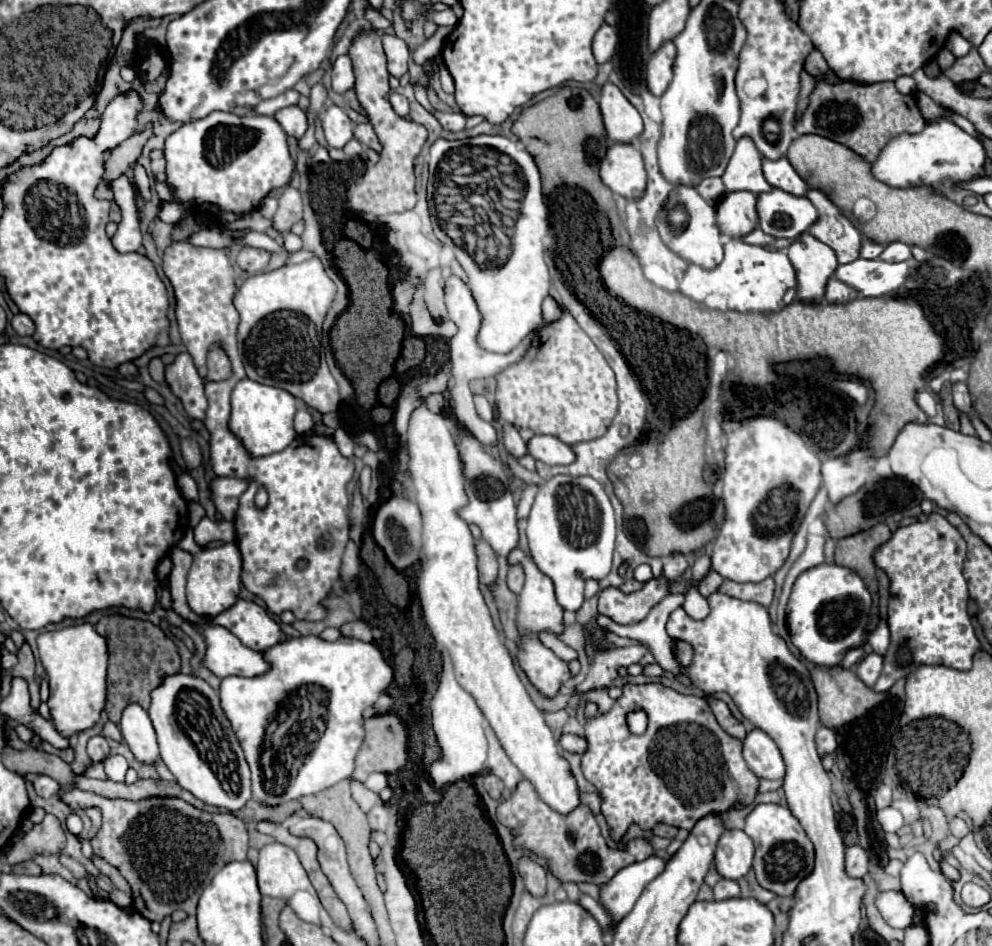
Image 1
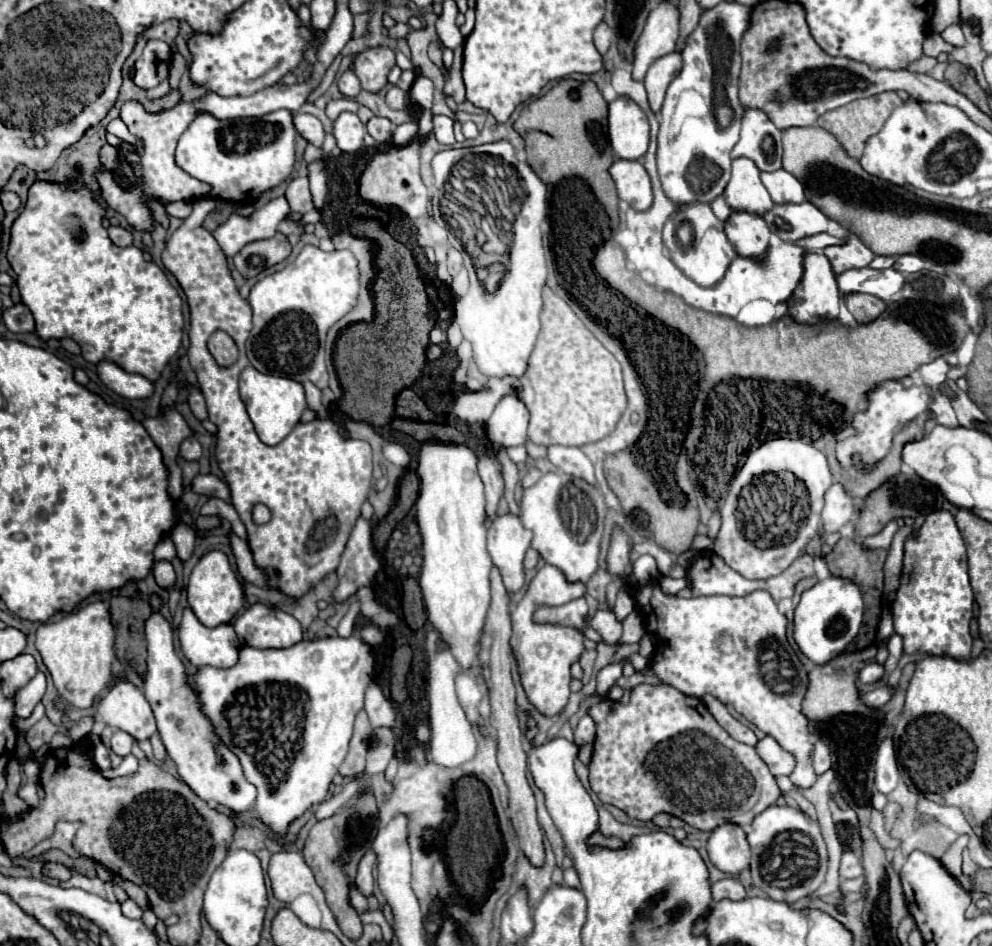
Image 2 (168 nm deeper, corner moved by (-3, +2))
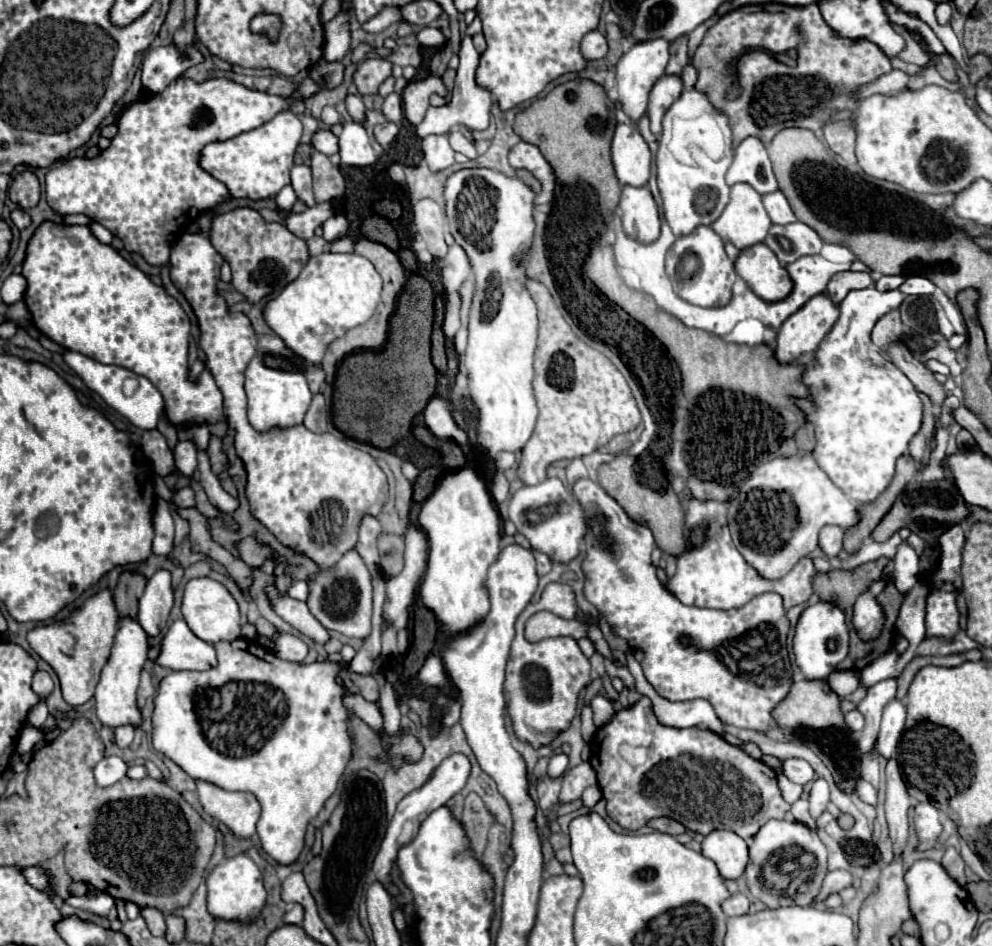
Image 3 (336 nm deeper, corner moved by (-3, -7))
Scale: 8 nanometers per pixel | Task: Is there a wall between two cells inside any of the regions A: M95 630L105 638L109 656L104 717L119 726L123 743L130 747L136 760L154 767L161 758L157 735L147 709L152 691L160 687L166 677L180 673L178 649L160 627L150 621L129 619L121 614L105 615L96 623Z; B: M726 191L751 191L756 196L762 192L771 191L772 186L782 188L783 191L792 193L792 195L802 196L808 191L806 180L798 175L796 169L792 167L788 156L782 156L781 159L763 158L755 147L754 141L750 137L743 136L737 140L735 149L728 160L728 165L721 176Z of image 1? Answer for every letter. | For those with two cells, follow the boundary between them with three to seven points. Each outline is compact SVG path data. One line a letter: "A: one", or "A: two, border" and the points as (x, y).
A: two, border (146, 710), (136, 702), (132, 702), (121, 713), (119, 725)
B: two, border (762, 157), (761, 171), (763, 177), (771, 186)

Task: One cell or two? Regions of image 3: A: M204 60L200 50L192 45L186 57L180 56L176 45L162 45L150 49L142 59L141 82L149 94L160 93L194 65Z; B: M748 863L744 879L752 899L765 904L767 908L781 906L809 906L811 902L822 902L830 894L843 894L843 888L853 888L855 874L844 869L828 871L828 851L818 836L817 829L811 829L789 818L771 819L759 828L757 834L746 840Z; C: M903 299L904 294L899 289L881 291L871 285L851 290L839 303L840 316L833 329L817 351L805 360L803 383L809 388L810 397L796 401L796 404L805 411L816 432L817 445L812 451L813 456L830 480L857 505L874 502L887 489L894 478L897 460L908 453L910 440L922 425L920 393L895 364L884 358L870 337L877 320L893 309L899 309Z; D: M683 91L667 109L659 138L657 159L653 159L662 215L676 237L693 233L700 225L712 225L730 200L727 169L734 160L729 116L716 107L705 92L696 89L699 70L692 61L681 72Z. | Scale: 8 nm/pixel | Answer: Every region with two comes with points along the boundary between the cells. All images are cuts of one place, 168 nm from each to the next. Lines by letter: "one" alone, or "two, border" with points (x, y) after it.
A: one
B: two, border (828, 871), (824, 876), (818, 894), (814, 898), (815, 900)
C: one
D: one

